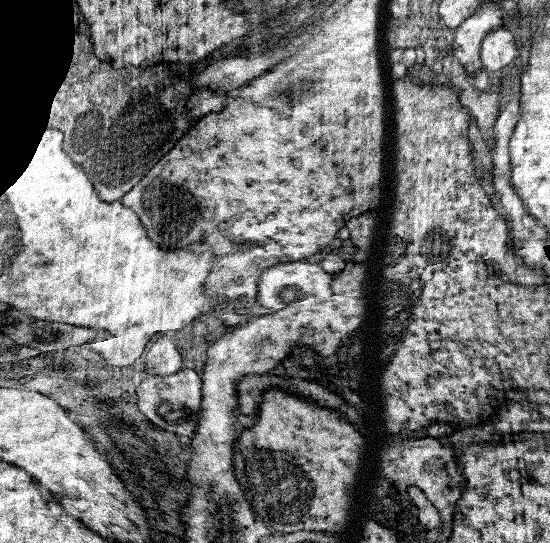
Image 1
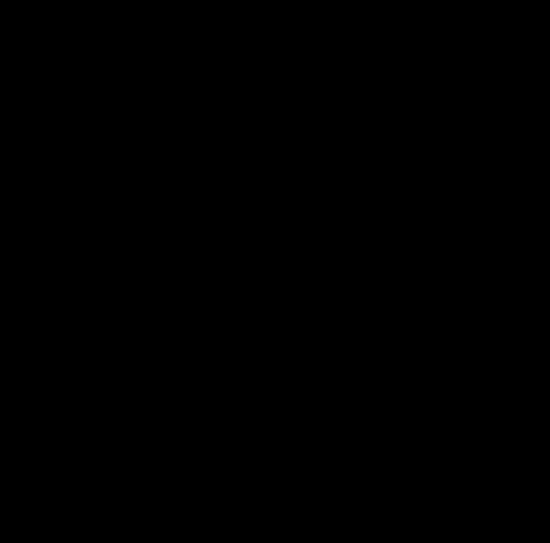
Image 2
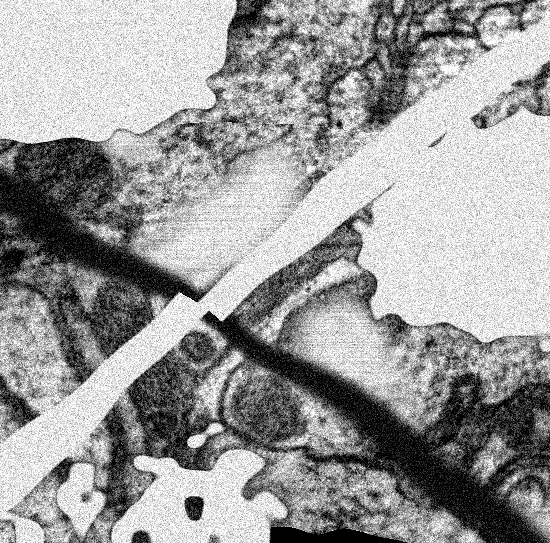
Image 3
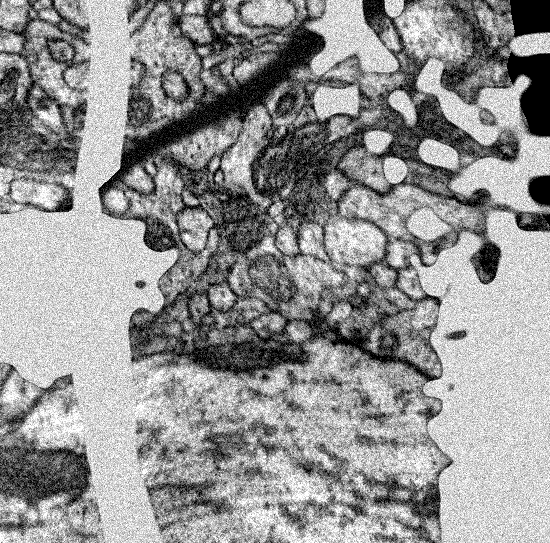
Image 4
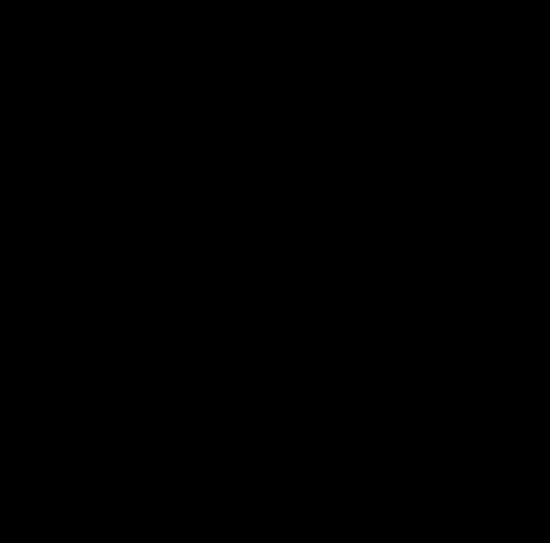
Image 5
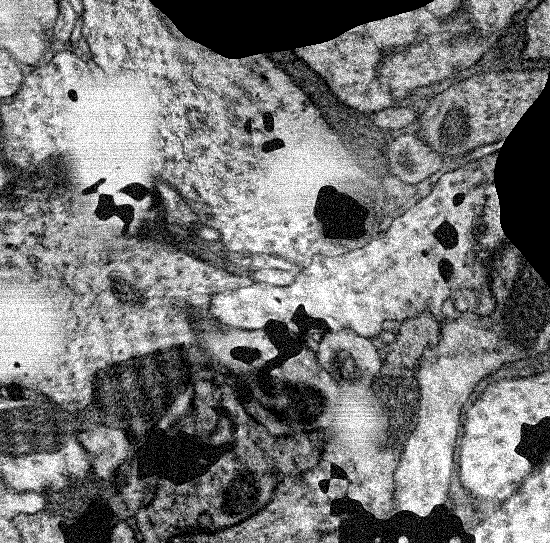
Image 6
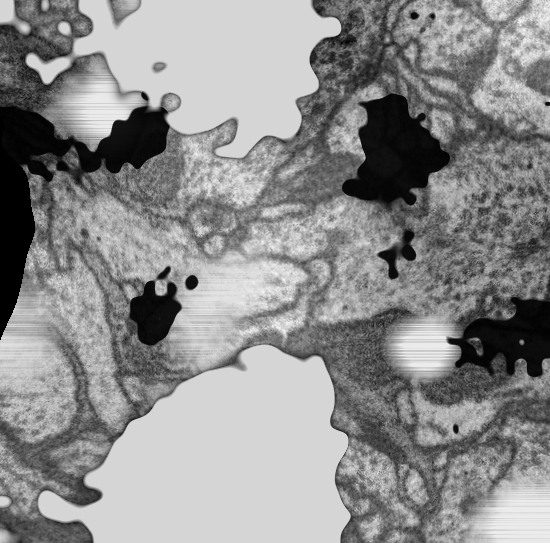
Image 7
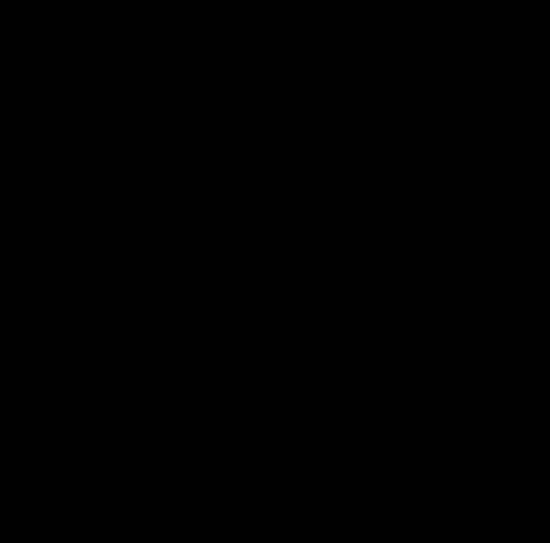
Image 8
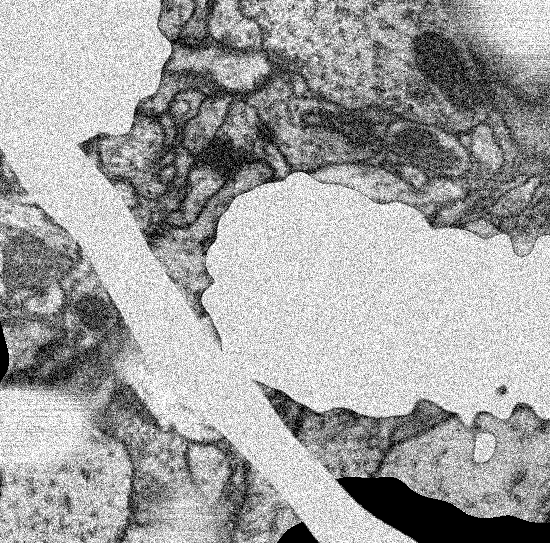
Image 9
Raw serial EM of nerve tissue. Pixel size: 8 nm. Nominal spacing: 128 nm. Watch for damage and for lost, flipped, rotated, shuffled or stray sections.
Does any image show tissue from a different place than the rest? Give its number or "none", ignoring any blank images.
4

